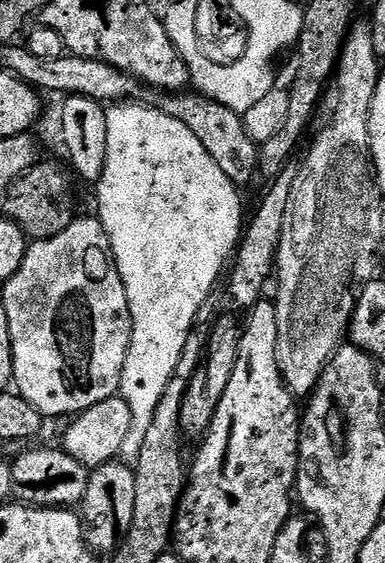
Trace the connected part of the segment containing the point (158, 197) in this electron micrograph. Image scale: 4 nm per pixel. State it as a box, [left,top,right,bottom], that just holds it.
[96,104,246,464]

